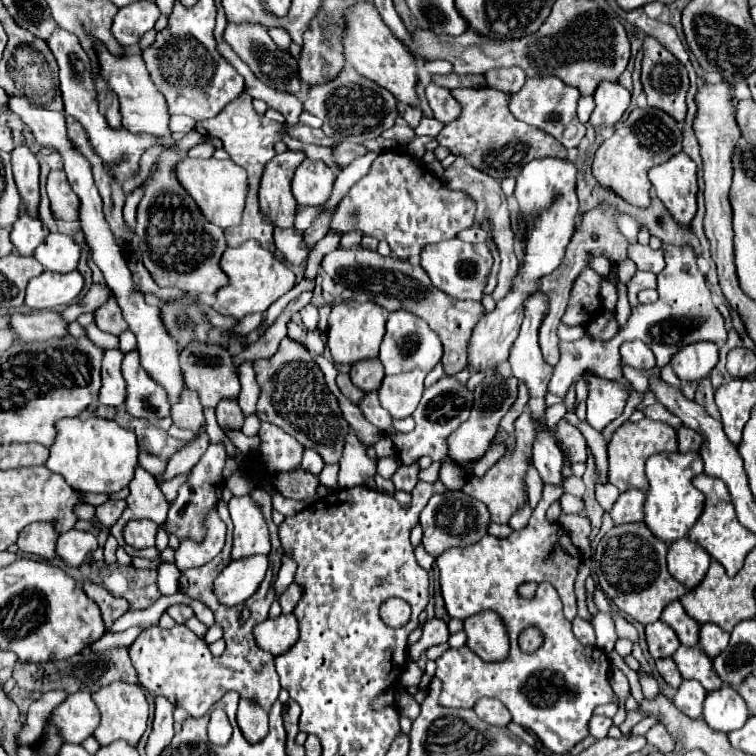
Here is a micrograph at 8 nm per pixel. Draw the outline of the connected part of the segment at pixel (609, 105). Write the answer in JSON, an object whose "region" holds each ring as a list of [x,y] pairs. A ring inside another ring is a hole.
{"region":[[[602,81],[602,85],[598,85],[598,89],[594,91],[594,103],[596,107],[590,115],[590,125],[614,125],[630,105],[630,91],[620,83]]]}

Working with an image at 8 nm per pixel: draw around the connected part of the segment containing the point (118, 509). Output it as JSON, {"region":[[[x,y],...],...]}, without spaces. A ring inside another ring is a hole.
{"region":[[[122,499],[120,501],[106,501],[106,503],[102,503],[102,505],[96,507],[96,519],[102,525],[112,527],[120,519],[120,515],[122,515],[124,509],[126,509],[126,501],[122,501]]]}

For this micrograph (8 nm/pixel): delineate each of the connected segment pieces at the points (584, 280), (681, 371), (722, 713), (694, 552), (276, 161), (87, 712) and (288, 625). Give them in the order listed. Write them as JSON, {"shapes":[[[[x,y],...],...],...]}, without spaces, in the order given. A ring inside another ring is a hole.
{"shapes":[[[[588,267],[576,277],[574,289],[570,291],[568,309],[566,309],[568,319],[562,319],[566,325],[588,323],[600,313],[600,309],[602,309],[600,295],[598,295],[600,281],[602,281],[602,277]]],[[[702,341],[682,347],[672,357],[672,369],[682,381],[700,381],[708,377],[708,373],[718,363],[718,345]]],[[[720,687],[706,695],[702,717],[712,729],[730,733],[744,727],[750,713],[738,691],[734,691],[732,687]]],[[[680,539],[670,545],[668,571],[686,589],[694,589],[706,577],[708,567],[710,567],[710,555],[700,545],[688,539]]],[[[286,151],[276,155],[264,169],[260,183],[260,213],[274,227],[288,229],[294,225],[294,215],[298,209],[290,191],[290,181],[302,159],[304,153]]],[[[90,693],[68,695],[46,719],[46,727],[56,727],[64,743],[82,743],[94,733],[98,723],[100,713]]],[[[290,613],[290,615],[280,615],[276,619],[266,619],[254,627],[254,637],[262,649],[270,651],[272,655],[282,655],[298,639],[296,617]]]]}

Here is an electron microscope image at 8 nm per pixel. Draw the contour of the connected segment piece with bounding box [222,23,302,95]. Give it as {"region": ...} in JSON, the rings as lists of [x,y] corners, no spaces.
{"region":[[[228,23],[222,37],[262,83],[266,83],[268,87],[272,87],[276,91],[284,91],[284,93],[292,93],[292,95],[296,95],[300,91],[302,81],[298,81],[298,61],[288,51],[282,51],[272,41],[272,37],[268,35],[268,29],[264,25],[234,25],[234,23]]]}

